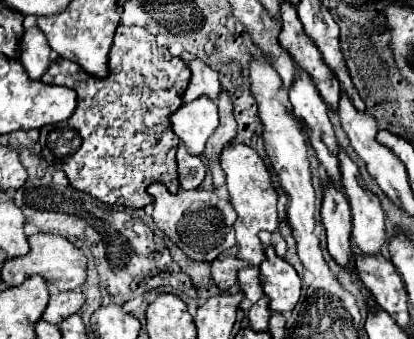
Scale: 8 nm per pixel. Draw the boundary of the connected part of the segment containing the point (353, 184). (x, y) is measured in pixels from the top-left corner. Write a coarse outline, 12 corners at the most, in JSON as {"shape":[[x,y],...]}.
{"shape":[[341,150],[341,182],[361,254],[387,246],[383,208]]}

